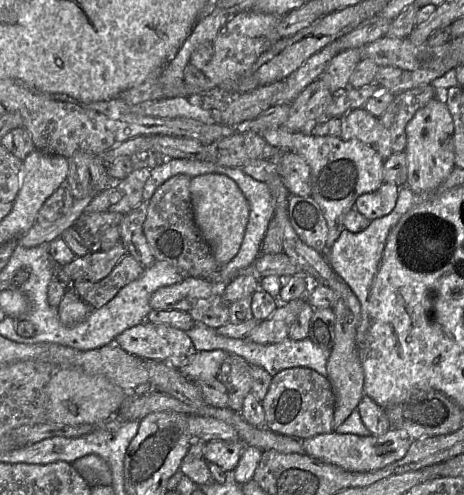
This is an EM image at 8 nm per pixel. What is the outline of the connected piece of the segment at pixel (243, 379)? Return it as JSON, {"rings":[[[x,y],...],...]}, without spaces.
{"rings":[[[229,355],[222,363],[216,379],[227,390],[228,408],[240,414],[244,398],[251,392],[250,364],[239,356]]]}

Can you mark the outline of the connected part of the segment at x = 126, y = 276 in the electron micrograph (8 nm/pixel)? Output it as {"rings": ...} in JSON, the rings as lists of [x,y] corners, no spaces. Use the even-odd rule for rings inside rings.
{"rings":[[[127,254],[104,279],[97,282],[76,281],[72,284],[72,289],[90,309],[99,309],[111,301],[123,287],[138,279],[143,270],[143,266]]]}

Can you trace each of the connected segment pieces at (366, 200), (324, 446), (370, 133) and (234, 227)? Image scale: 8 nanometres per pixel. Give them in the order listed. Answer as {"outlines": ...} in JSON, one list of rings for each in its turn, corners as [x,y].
{"outlines":[[[[383,182],[376,191],[358,196],[354,208],[369,221],[383,217],[394,209],[399,188]]],[[[390,428],[381,436],[363,437],[355,434],[330,432],[302,441],[303,452],[319,461],[336,465],[349,472],[372,472],[382,469],[403,458],[412,440],[406,432]]],[[[363,107],[353,109],[340,118],[340,138],[342,140],[359,140],[371,146],[378,140],[378,118],[373,116]]],[[[218,173],[192,177],[190,193],[195,224],[209,245],[218,268],[223,267],[239,251],[249,220],[249,203],[234,180]]]]}

